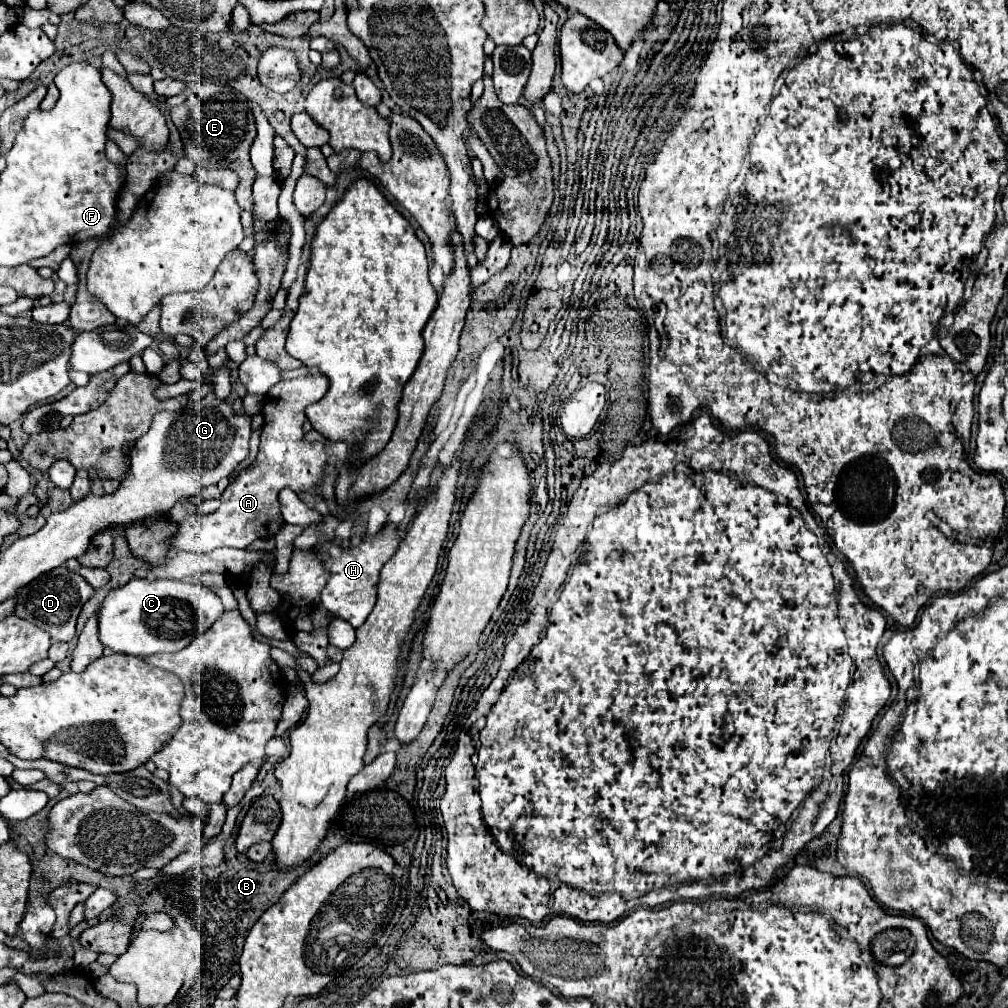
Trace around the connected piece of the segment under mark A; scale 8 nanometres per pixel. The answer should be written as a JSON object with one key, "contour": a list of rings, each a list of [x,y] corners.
{"contour":[[[321,372],[309,374],[303,378],[281,380],[267,392],[267,400],[263,406],[265,422],[261,430],[259,454],[251,466],[247,466],[223,492],[221,506],[213,514],[187,514],[183,522],[179,522],[177,538],[173,538],[173,552],[211,552],[221,546],[231,548],[247,548],[251,542],[259,538],[275,536],[285,520],[281,516],[279,492],[283,488],[291,488],[295,492],[309,492],[323,482],[327,452],[321,442],[305,440],[305,408],[317,400],[321,400],[329,390],[329,378]]]}

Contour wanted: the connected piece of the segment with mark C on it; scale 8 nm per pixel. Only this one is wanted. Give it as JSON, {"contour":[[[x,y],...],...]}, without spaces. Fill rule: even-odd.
{"contour":[[[139,580],[109,592],[99,608],[99,638],[103,646],[119,654],[151,656],[159,652],[177,652],[193,638],[203,634],[223,616],[221,598],[201,586],[181,580]]]}

